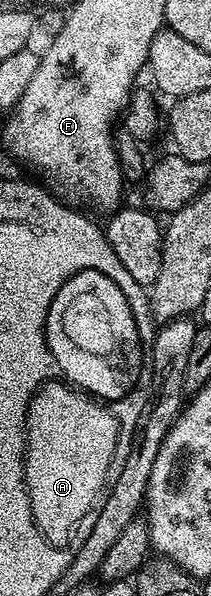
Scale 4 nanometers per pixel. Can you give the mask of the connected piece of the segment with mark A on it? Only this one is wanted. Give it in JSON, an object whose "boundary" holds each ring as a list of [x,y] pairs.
{"boundary":[[[51,379],[39,388],[26,413],[26,490],[40,535],[44,535],[52,547],[65,549],[71,544],[70,540],[75,540],[84,515],[99,504],[107,488],[108,463],[112,463],[118,442],[118,418],[93,396],[69,384],[56,382]]]}

